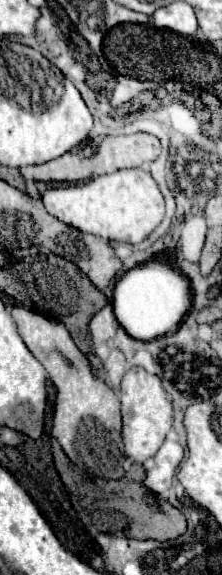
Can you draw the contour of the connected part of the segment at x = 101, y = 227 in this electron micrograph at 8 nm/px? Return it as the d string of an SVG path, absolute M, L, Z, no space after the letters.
M118 169L88 181L50 187L44 191L42 201L46 211L66 225L72 225L84 233L126 243L140 243L146 239L164 217L164 197L158 183L144 169Z

